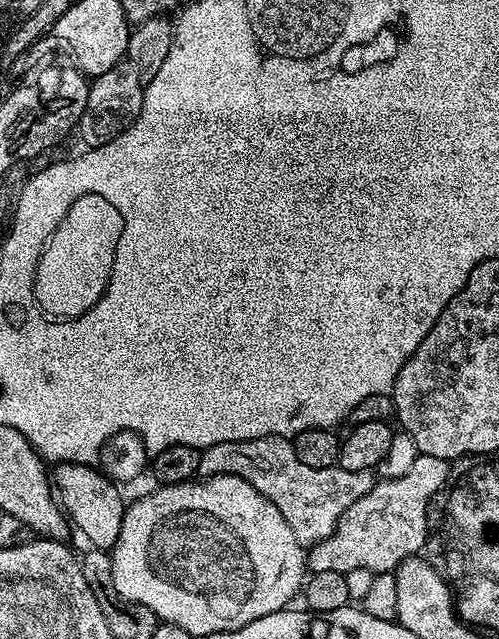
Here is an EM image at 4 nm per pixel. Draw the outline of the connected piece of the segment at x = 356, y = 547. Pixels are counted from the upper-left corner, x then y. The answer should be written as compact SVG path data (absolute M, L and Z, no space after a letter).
M420 454L417 456L413 466L403 476L396 478L384 478L376 481L373 489L364 498L359 498L350 506L343 518L335 525L335 531L325 540L316 542L310 547L306 555L307 570L311 574L317 572L341 572L348 574L353 568L365 568L375 574L386 574L393 572L406 558L416 557L419 550L427 542L427 509L435 498L435 493L446 487L448 459Z

